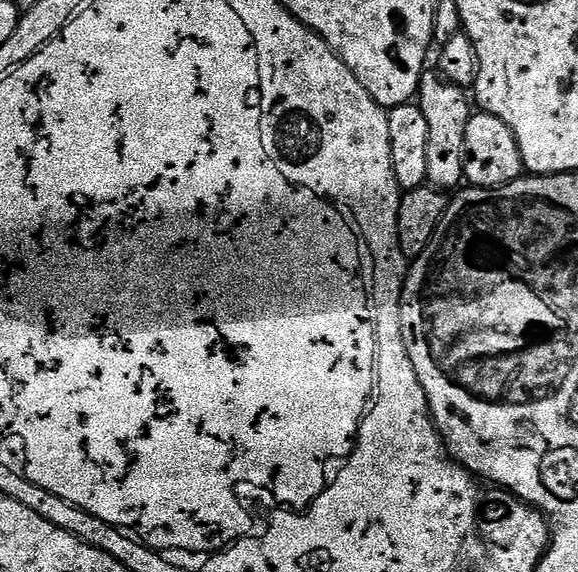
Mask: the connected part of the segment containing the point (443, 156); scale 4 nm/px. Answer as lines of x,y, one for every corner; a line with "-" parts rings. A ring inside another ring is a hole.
437,72
422,74
421,86
417,90
415,102
421,107
429,131
427,136
428,185
436,186
442,192
450,192
449,190
453,189
456,191
465,182
467,126
475,113
470,95
468,98
465,94
468,94
466,87
457,86

